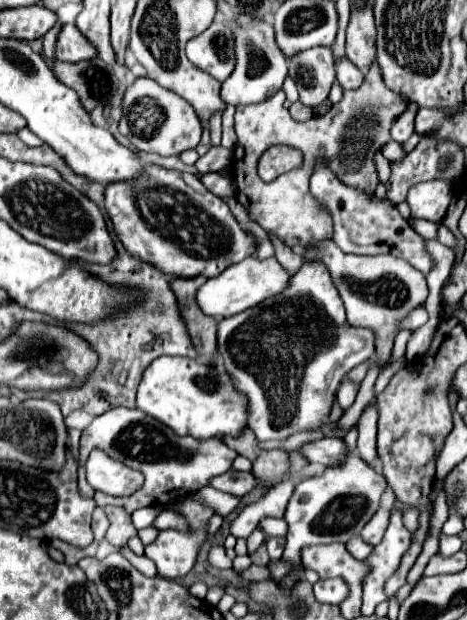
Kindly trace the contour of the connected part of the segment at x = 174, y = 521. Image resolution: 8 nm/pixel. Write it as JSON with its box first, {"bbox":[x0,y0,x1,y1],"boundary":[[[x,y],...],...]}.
{"bbox":[151,509,187,531],"boundary":[[[165,509],[165,511],[161,511],[159,515],[157,515],[157,519],[153,521],[153,525],[151,527],[155,527],[155,529],[159,529],[159,523],[165,527],[165,529],[179,529],[179,531],[185,531],[187,529],[187,521],[179,515],[179,513],[175,513],[173,509]]]}

